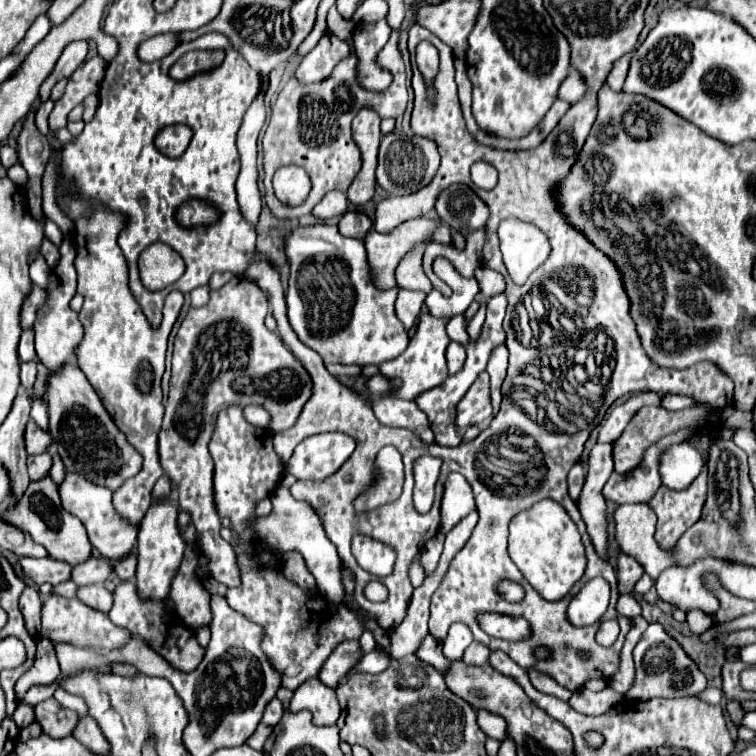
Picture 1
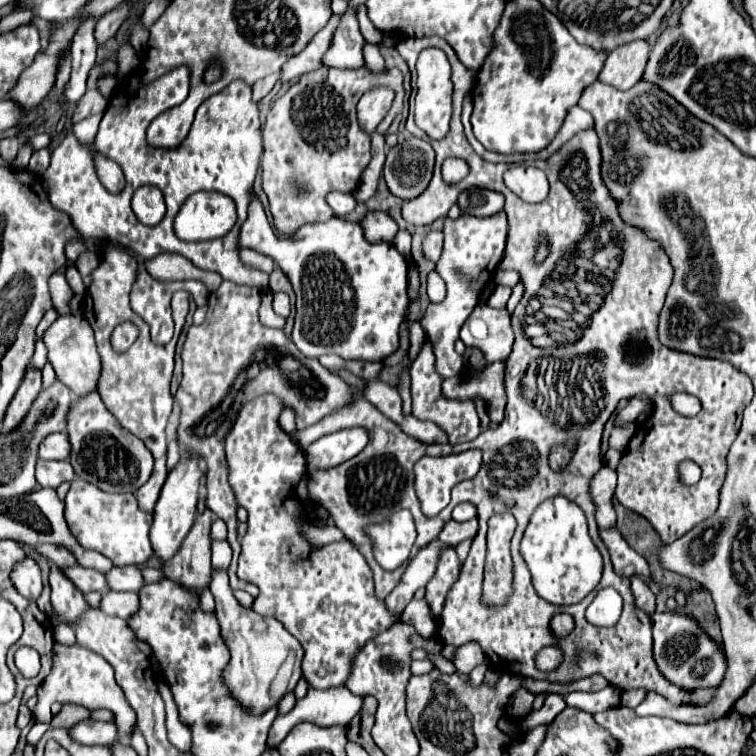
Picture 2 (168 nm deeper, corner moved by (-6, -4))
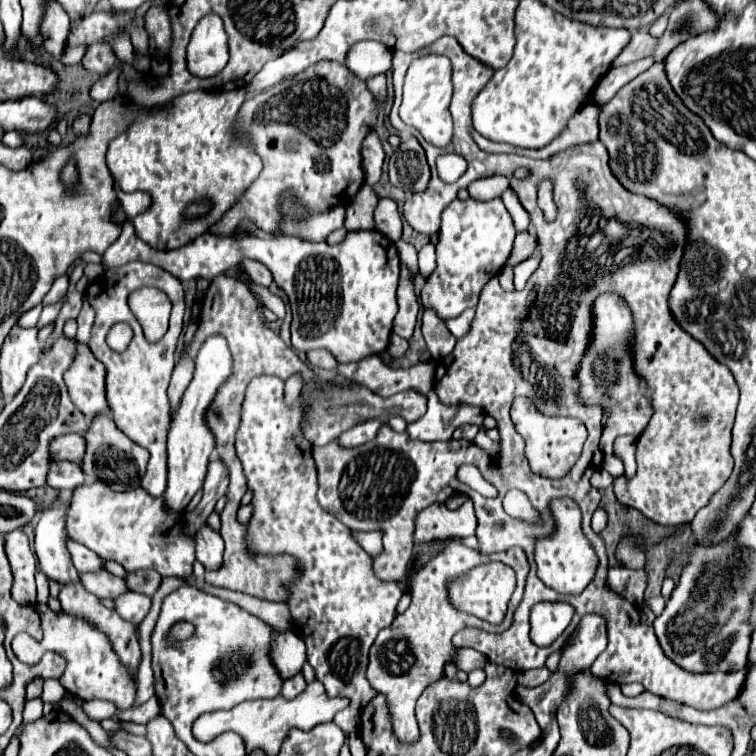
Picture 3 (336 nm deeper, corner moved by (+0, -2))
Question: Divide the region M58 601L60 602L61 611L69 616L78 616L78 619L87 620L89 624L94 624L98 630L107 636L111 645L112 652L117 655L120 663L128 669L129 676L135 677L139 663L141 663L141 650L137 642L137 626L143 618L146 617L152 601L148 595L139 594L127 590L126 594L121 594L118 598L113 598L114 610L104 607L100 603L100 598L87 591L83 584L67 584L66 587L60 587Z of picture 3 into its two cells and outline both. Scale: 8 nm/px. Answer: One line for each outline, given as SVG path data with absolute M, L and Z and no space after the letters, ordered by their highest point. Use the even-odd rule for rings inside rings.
M67 584L66 587L60 587L58 601L60 602L61 611L69 616L78 616L78 619L87 620L89 624L94 624L98 630L107 636L111 645L112 652L117 655L120 663L128 669L129 676L135 677L139 663L141 663L141 650L137 642L137 626L121 619L115 610L108 609L100 603L100 598L87 591L83 584Z
M127 590L126 594L121 594L118 598L113 598L113 603L115 603L114 610L121 619L134 623L135 626L143 621L152 606L152 601L148 595L131 590Z

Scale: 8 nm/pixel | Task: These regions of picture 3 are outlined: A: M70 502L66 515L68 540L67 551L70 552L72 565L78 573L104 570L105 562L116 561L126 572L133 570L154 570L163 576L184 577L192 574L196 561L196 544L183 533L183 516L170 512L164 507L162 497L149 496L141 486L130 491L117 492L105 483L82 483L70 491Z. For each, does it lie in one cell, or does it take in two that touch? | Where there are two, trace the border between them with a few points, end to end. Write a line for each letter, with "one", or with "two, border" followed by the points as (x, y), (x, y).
A: two, border (68, 538), (81, 542), (99, 555), (104, 562)

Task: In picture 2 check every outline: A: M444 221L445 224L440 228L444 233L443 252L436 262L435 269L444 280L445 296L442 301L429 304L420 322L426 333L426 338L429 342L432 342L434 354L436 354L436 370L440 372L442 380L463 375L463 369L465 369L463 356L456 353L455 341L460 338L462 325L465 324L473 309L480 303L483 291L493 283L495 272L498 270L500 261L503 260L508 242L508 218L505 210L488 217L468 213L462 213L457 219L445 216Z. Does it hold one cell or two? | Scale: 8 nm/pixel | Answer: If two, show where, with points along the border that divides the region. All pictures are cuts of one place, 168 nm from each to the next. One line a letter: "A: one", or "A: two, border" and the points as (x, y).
A: one

